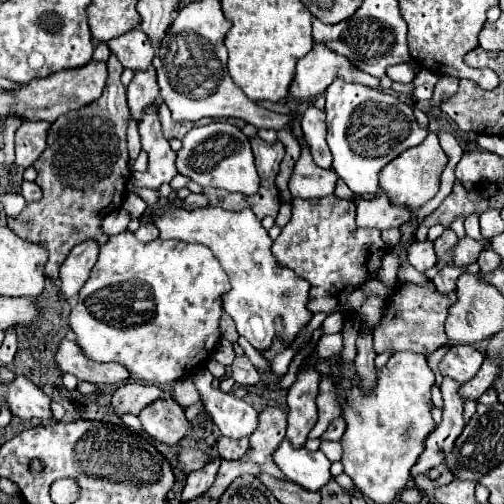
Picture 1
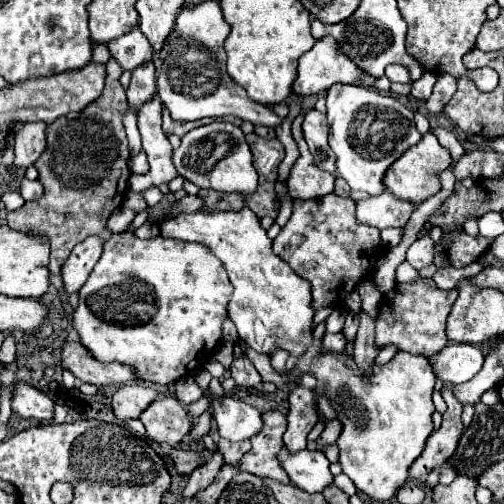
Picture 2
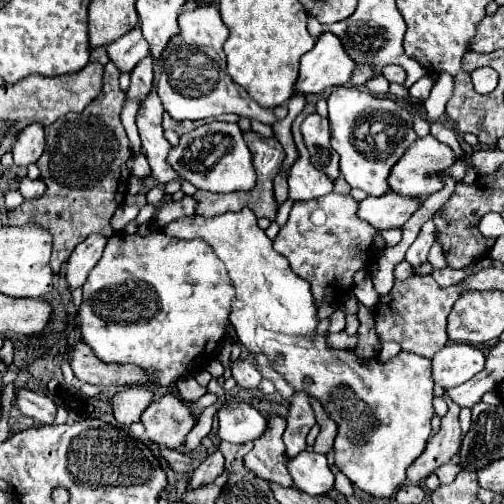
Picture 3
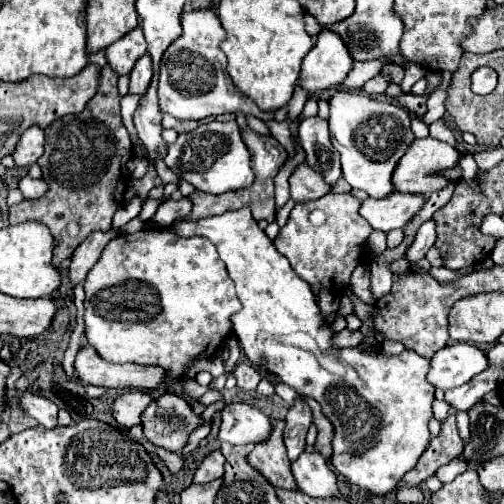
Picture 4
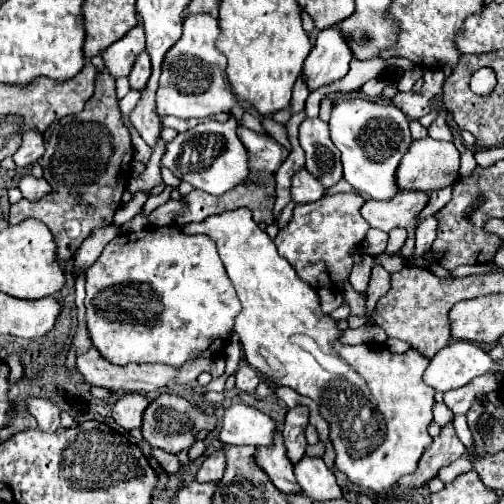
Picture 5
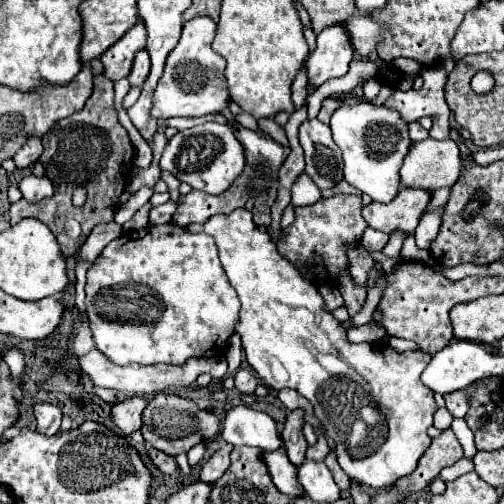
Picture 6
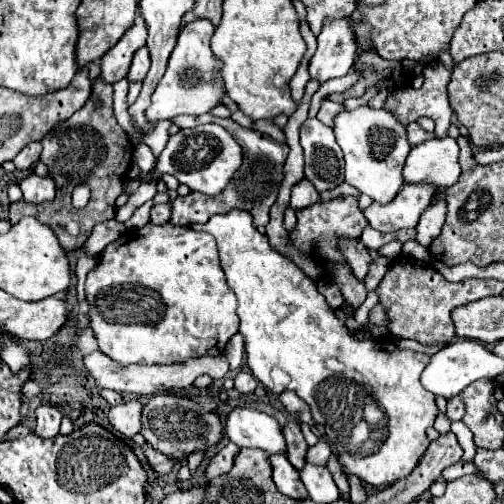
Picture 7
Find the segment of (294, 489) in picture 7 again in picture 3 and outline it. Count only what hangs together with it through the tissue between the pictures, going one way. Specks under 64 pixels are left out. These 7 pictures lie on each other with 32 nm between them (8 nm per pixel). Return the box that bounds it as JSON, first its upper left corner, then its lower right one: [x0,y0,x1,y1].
[244,414,292,486]

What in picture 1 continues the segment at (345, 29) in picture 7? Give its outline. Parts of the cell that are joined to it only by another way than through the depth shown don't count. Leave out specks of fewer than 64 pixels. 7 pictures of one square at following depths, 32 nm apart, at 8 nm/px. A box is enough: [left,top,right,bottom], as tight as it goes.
[288,44,380,100]

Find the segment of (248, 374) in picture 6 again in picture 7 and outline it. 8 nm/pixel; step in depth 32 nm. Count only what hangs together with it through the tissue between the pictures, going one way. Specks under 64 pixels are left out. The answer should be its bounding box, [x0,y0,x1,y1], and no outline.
[234,370,258,394]

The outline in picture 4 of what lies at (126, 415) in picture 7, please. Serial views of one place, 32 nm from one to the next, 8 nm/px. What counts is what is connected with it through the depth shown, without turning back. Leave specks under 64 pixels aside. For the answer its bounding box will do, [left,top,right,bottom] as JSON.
[112,388,152,426]

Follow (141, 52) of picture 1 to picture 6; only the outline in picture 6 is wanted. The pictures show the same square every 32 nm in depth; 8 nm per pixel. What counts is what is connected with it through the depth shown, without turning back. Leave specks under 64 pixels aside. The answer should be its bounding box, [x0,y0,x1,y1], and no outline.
[100,20,146,82]

